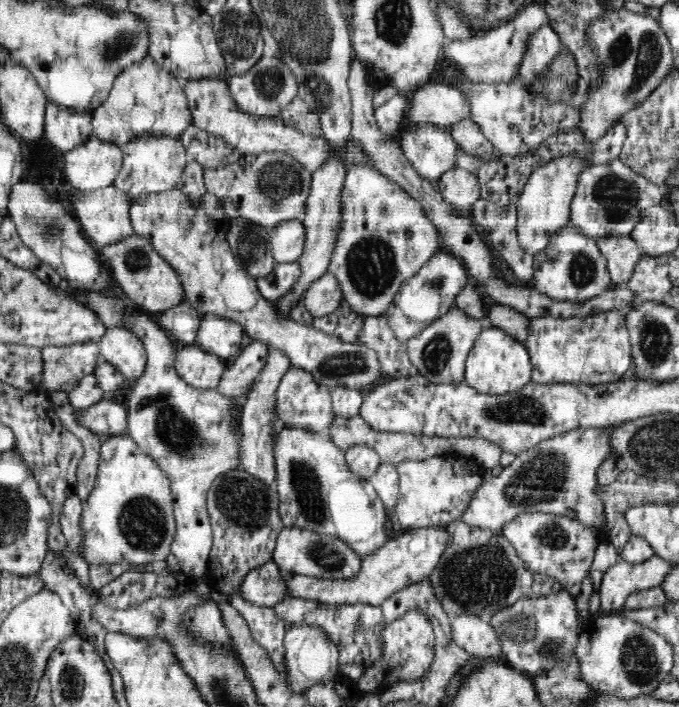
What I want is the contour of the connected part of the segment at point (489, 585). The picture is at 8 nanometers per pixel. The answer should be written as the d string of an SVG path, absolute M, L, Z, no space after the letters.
M460 519L454 523L452 535L439 566L428 576L450 623L462 612L488 619L500 609L511 607L517 600L538 599L564 589L556 579L526 570L517 550L501 530L480 529Z

